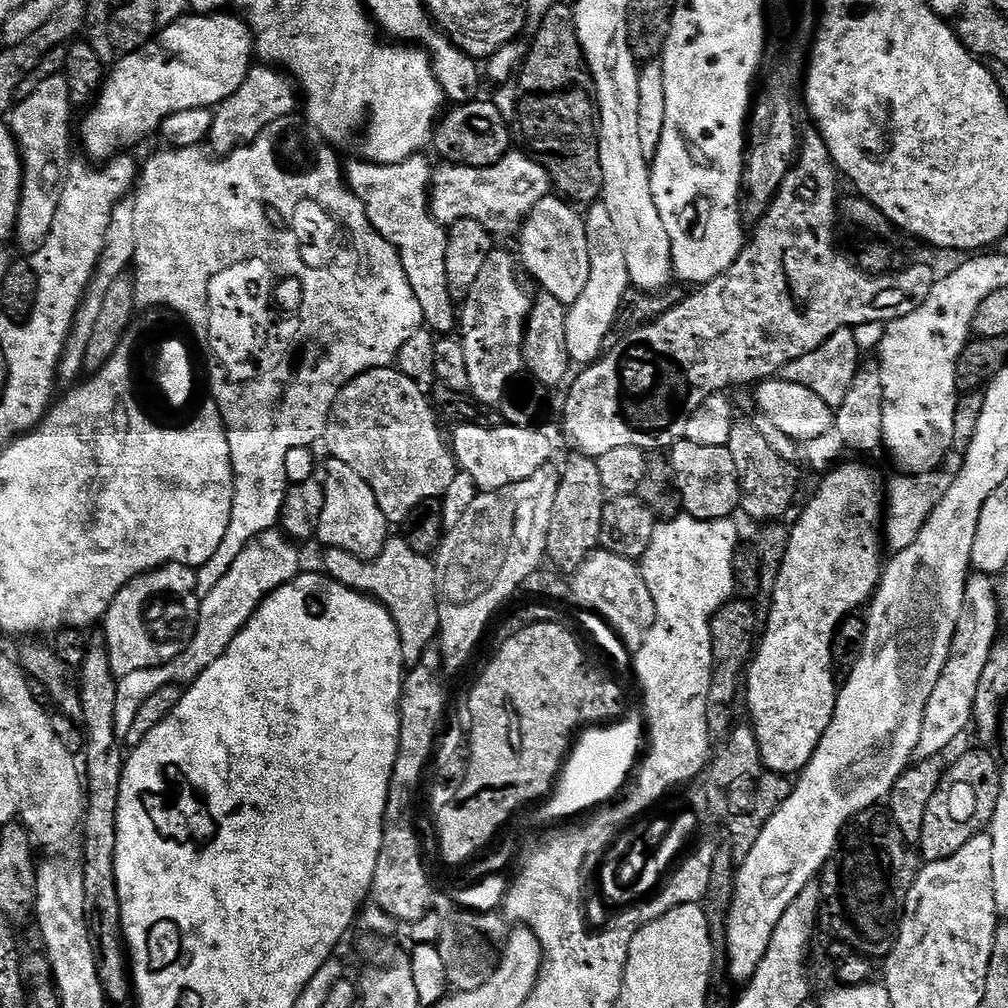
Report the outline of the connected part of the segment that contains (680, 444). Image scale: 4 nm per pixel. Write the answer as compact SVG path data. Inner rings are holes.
M677 440L670 449L672 479L683 511L697 522L726 520L737 511L740 502L740 483L734 470L730 450L718 446L698 446L698 442Z

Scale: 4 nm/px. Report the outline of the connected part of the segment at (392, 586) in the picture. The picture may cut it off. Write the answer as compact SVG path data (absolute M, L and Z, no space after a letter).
M390 538L385 542L384 549L372 560L360 560L337 548L324 548L322 554L324 575L379 602L390 614L390 618L394 618L405 665L418 663L440 631L440 601L436 594L433 561L427 556L414 554L404 538Z

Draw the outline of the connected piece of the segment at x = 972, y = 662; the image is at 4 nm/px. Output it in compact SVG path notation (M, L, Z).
M971 573L964 587L962 609L952 639L952 653L949 654L929 701L926 702L922 732L918 734L918 744L914 753L916 760L940 756L959 733L969 731L974 698L978 694L978 682L1000 632L998 614L1000 607L993 579L984 573Z

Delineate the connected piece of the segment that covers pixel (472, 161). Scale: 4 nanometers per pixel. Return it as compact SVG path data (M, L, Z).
M477 98L468 104L449 107L437 120L431 147L436 148L441 161L471 168L485 168L498 163L513 147L512 136L508 133L509 121L498 110L495 102L484 99Z

